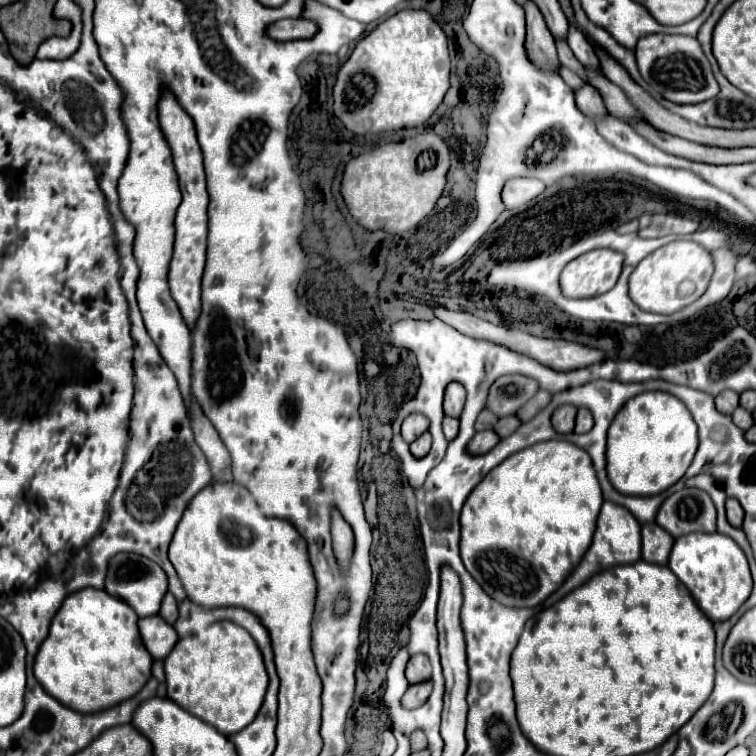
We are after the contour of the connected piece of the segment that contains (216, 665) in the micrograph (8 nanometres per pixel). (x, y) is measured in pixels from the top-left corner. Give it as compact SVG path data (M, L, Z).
M232 622L210 624L202 634L180 640L164 660L168 698L216 726L224 736L246 728L258 714L268 688L268 674L256 640Z

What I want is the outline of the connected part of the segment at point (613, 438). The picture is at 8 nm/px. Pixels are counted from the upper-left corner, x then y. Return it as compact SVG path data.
M646 392L626 402L626 406L618 412L618 418L614 420L614 426L610 426L610 446L606 450L608 478L612 486L622 494L632 496L660 494L670 486L674 486L686 474L696 450L698 450L698 430L686 406L680 406L680 402L666 392Z

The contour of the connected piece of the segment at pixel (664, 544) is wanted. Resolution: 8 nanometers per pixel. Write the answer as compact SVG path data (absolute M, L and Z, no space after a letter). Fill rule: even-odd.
M656 522L642 526L642 560L652 564L666 564L674 538L666 534Z

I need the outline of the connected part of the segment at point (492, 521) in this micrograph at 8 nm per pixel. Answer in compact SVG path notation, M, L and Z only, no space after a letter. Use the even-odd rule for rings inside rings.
M560 440L542 442L520 450L498 464L466 498L460 524L460 556L466 570L482 586L482 590L504 606L538 606L562 586L570 572L578 566L592 542L596 518L602 506L602 492L590 462L590 456Z

